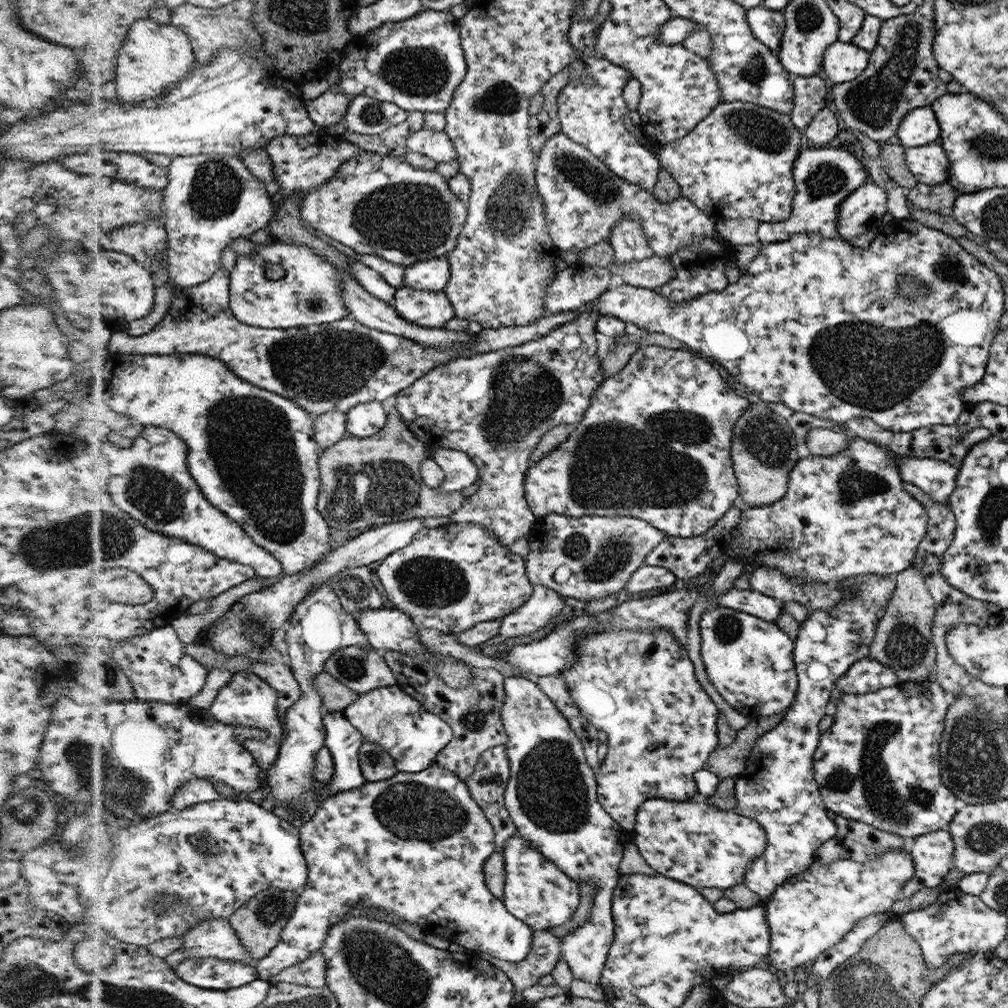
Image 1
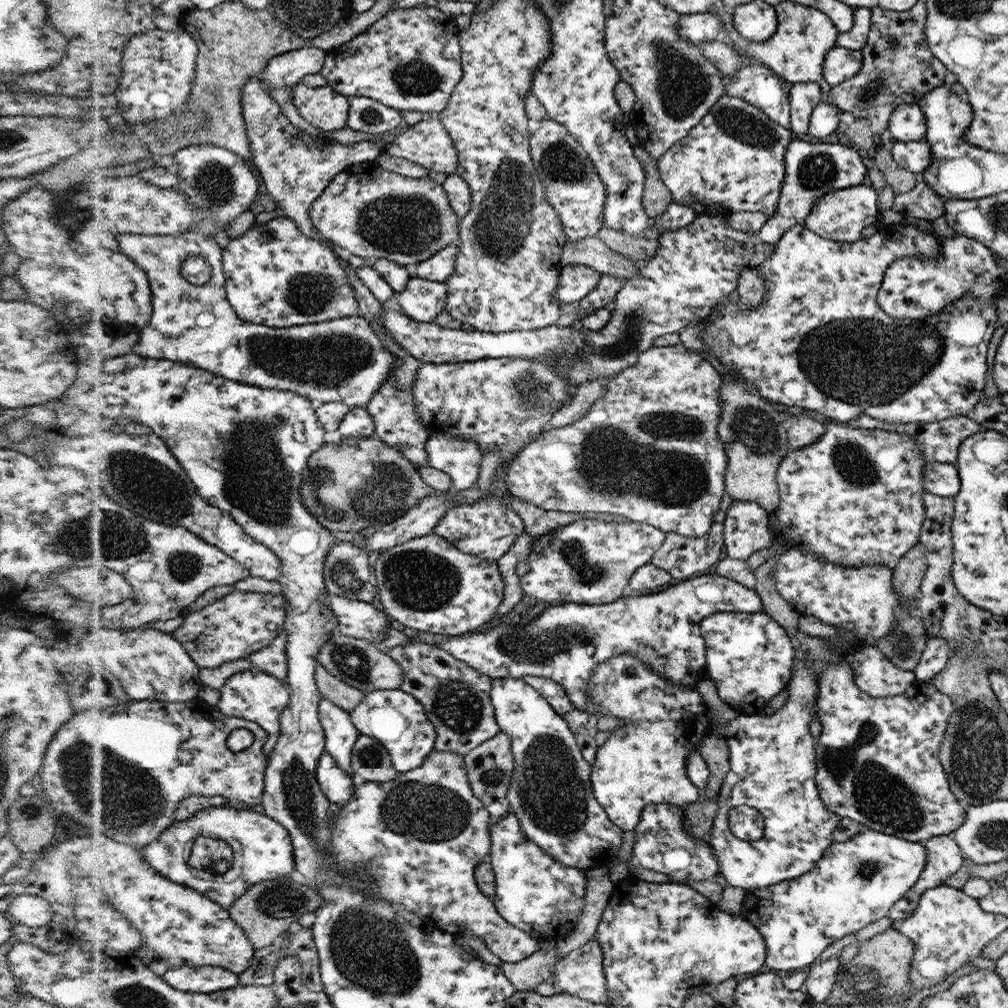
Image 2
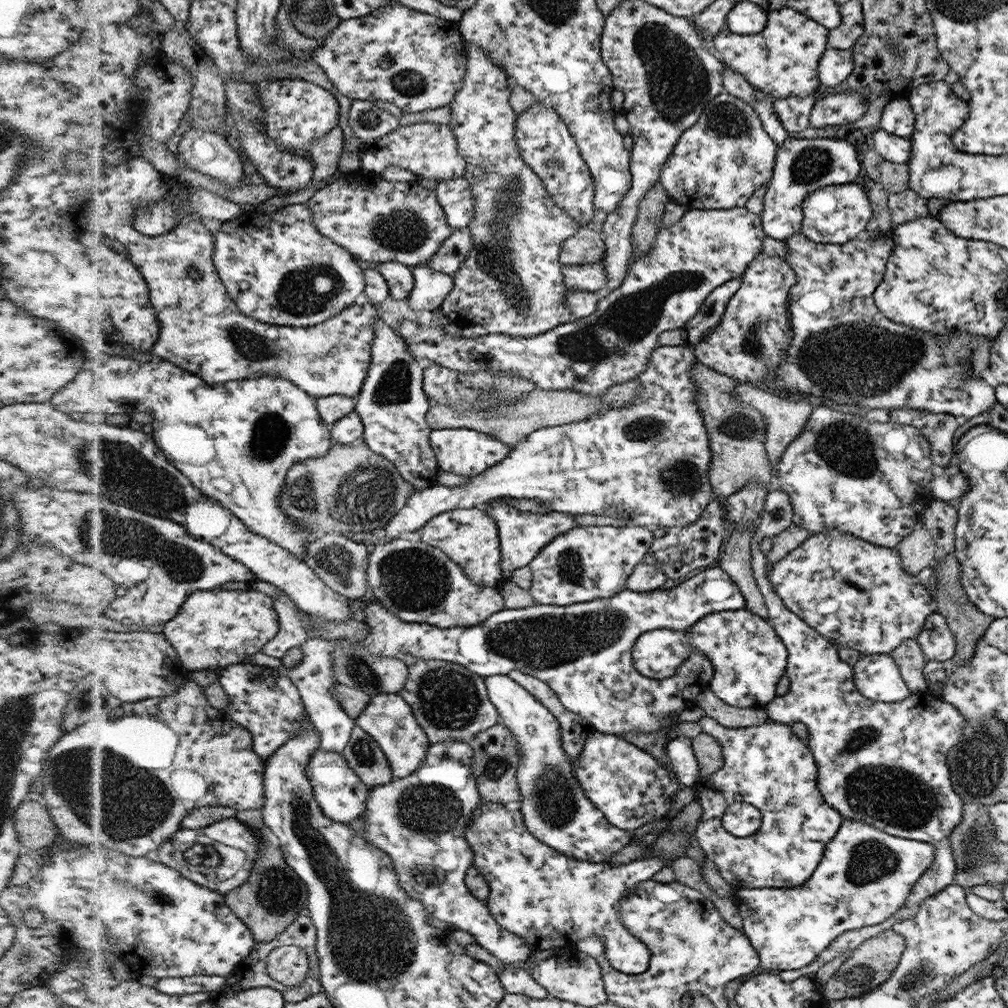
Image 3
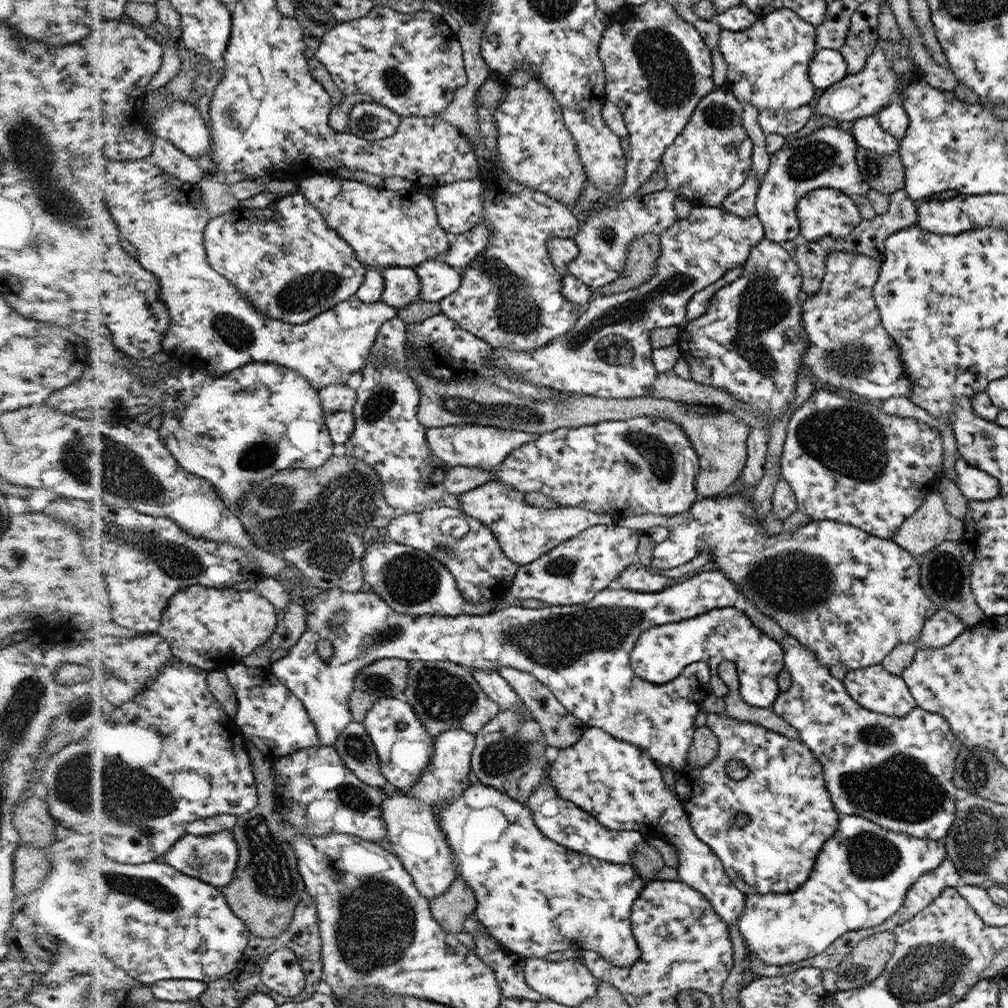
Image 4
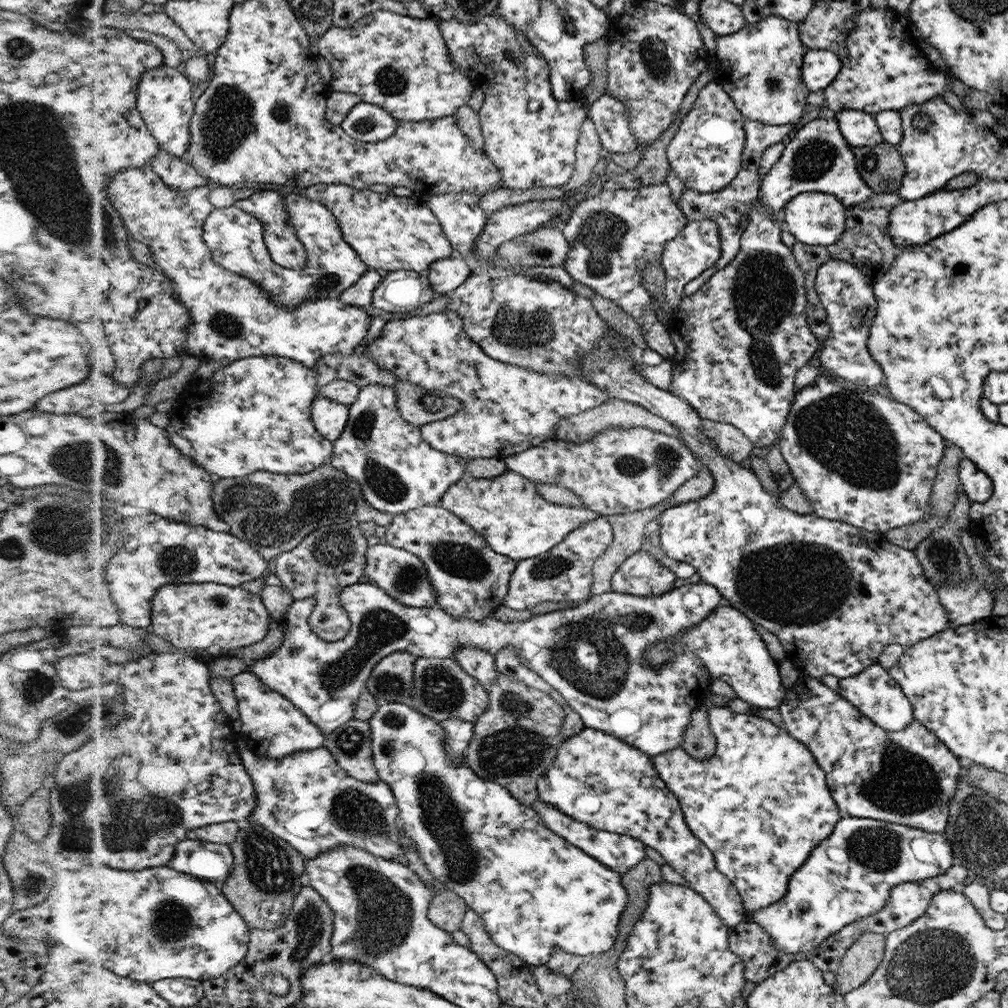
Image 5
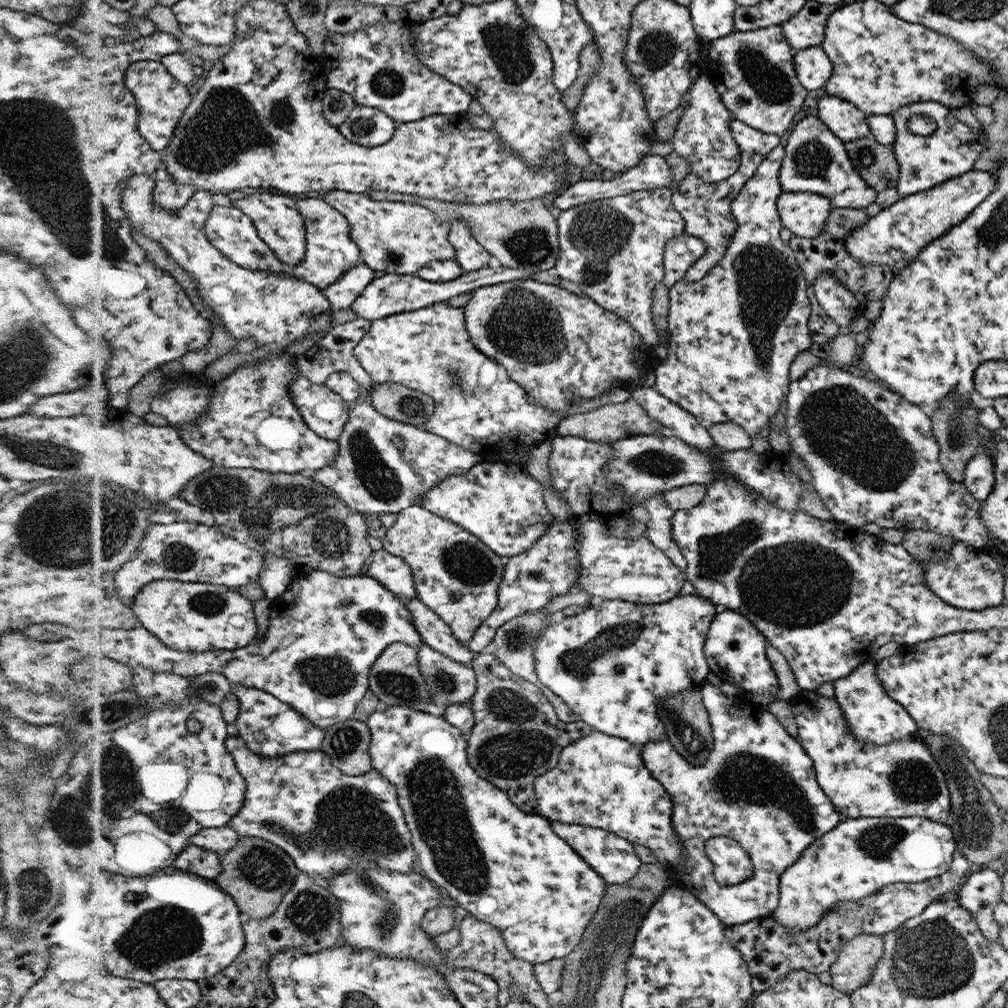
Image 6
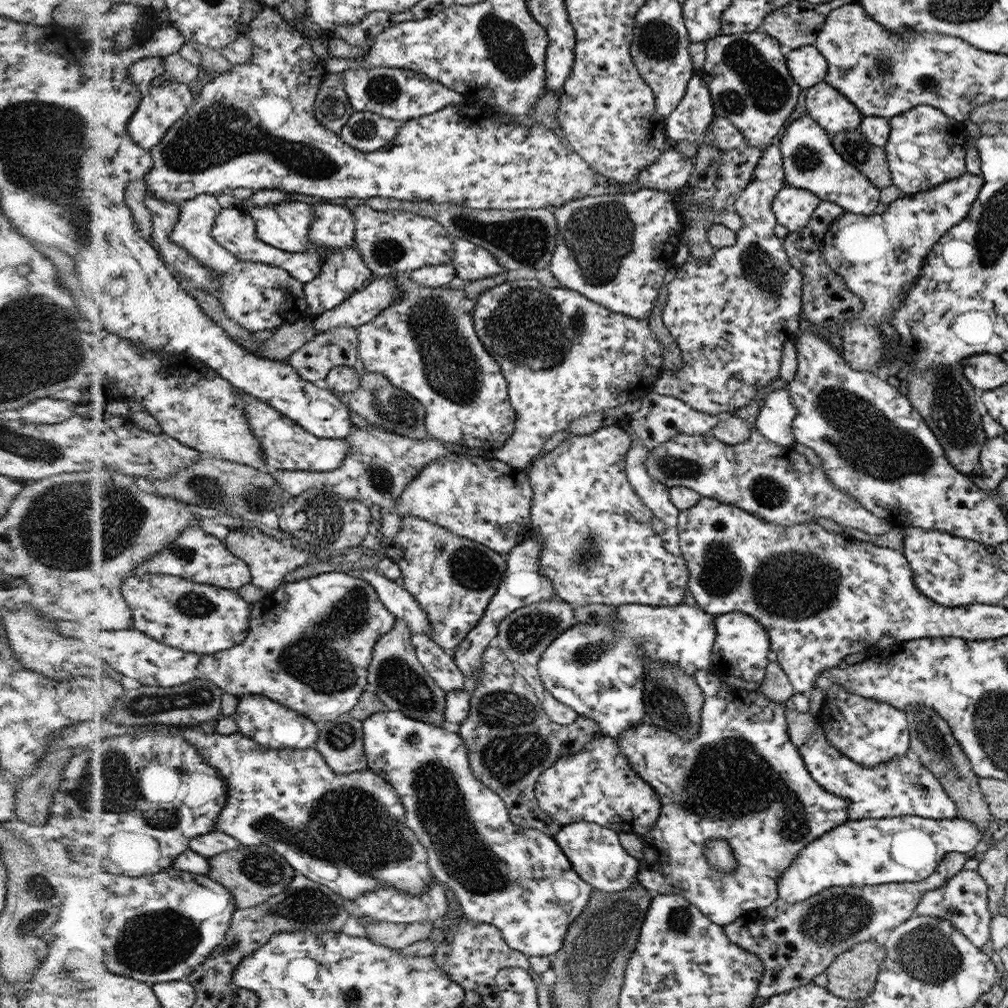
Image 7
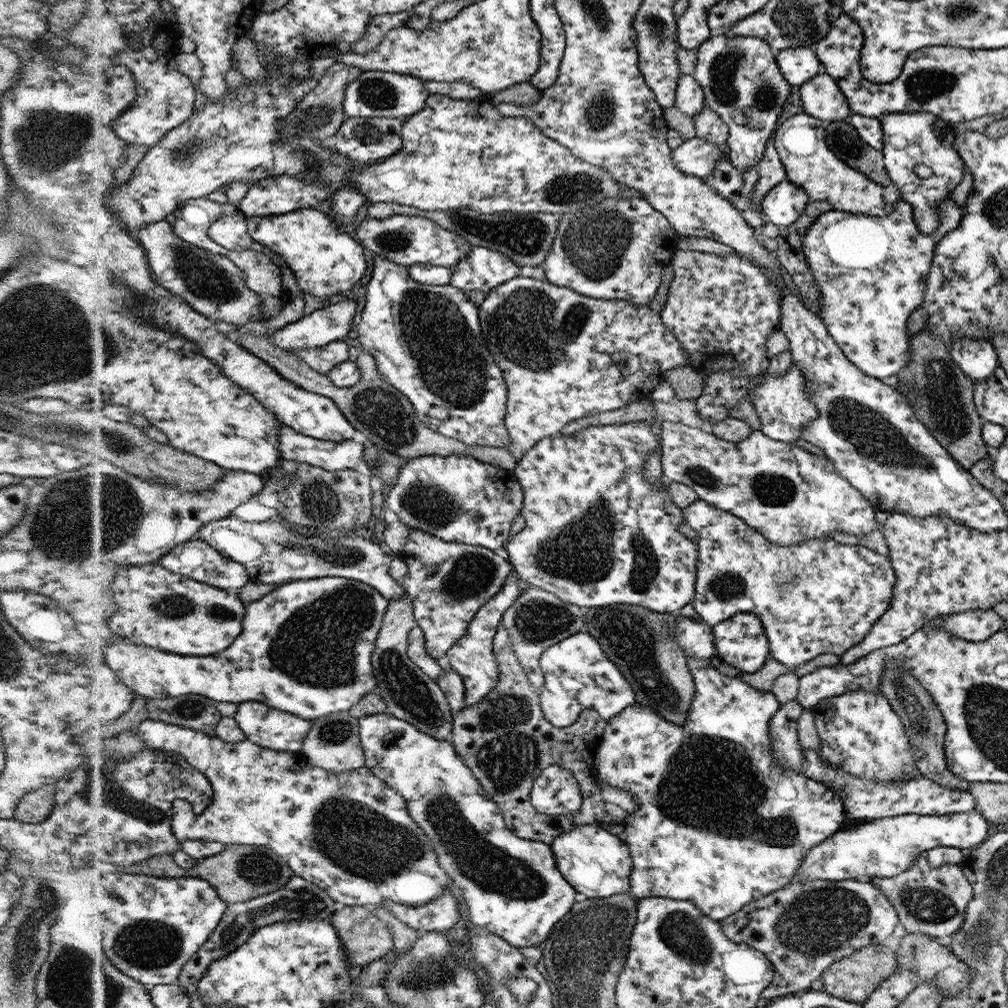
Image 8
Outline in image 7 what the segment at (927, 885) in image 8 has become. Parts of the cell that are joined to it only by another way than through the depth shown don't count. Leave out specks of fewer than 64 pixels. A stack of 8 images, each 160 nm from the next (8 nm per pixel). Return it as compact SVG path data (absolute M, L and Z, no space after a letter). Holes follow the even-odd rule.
M962 869L958 871L949 881L941 887L931 891L924 891L918 902L916 914L918 916L938 917L952 922L964 937L972 941L972 945L980 948L988 940L992 940L991 920L992 913L988 909L988 888L987 881L977 870Z

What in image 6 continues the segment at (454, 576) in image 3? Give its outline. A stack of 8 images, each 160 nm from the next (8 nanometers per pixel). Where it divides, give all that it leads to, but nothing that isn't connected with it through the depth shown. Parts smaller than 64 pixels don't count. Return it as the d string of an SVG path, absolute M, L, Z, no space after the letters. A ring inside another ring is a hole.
M381 548L374 552L366 574L385 584L399 598L414 599L418 595L414 573L404 558L392 555Z

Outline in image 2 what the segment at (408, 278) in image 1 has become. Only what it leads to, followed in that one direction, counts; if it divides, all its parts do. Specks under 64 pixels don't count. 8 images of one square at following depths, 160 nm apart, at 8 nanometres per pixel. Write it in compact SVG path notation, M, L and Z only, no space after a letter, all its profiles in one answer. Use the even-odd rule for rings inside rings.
M458 242L449 244L442 251L436 252L430 259L418 263L412 268L412 276L429 280L445 282L455 272L455 259L459 252Z

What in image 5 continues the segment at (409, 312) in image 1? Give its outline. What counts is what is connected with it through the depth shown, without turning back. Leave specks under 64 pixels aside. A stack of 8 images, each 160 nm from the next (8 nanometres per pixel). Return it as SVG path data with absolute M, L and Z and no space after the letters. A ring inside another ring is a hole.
M448 257L431 264L427 279L438 295L448 294L464 283L470 274L470 268L462 259Z

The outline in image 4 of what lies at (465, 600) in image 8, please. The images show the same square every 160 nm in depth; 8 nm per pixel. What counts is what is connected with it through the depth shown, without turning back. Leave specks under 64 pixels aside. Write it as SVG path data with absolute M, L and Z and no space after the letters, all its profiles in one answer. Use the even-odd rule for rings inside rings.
M438 506L427 507L420 512L403 512L392 520L387 529L386 541L396 541L423 550L432 559L440 561L458 581L464 600L472 604L504 600L519 572L520 567L504 556L502 546L491 528L483 521L464 514L461 509Z

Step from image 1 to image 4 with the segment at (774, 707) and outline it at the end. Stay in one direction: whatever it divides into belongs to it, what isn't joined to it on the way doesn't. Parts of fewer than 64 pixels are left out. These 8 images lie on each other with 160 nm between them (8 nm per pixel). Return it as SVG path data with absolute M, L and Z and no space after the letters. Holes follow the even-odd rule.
M735 607L717 608L714 611L706 611L703 615L686 619L677 623L668 623L659 627L645 630L636 641L630 652L630 667L642 679L654 684L666 684L674 680L684 667L703 663L711 669L711 694L716 697L728 696L727 685L719 675L720 663L730 661L735 664L739 676L740 698L746 704L759 706L760 708L772 707L781 694L777 678L779 672L786 667L786 653L783 645L763 632L747 615Z

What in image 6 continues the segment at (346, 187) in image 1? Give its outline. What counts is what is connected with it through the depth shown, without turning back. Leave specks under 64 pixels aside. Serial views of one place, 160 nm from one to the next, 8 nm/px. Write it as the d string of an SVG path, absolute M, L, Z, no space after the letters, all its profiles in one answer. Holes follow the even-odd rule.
M333 190L324 197L340 209L351 224L351 236L361 250L360 260L378 274L414 274L427 264L455 258L455 247L449 238L451 224L427 208L405 202L372 200L369 194Z

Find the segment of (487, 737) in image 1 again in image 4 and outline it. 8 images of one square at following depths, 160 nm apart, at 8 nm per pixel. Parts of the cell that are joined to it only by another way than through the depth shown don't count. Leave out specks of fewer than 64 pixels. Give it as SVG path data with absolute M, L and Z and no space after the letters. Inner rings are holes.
M418 660L409 661L409 664L410 675L404 691L406 702L413 706L434 738L453 728L475 734L501 711L499 705L480 688L474 674L467 667L450 661Z

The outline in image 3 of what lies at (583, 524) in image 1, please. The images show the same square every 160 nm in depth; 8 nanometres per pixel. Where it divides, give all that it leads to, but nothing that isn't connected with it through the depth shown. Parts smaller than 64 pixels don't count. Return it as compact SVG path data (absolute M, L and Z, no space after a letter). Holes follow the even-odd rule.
M631 523L626 527L577 525L547 544L531 561L529 593L538 605L560 606L617 595L626 588L632 571L644 563L654 539L652 528Z

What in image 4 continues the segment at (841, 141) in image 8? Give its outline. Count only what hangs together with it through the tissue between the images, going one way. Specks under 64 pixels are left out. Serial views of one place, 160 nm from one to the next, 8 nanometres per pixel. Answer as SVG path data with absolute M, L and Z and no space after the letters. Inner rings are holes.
M860 147L858 152L860 172L870 189L891 195L906 187L906 166L899 152L880 154Z

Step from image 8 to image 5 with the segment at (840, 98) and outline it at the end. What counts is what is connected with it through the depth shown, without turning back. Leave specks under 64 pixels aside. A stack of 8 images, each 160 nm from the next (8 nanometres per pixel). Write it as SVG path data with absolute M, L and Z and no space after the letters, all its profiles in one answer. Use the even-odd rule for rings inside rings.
M854 109L840 111L835 114L843 135L853 146L874 146L884 142L878 125L871 114Z

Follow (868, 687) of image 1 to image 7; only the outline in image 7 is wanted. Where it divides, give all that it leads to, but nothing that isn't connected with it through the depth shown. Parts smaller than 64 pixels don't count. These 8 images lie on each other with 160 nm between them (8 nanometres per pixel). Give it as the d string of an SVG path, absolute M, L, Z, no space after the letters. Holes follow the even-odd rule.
M835 684L827 690L824 704L816 717L831 746L866 768L880 766L910 753L907 716L894 705L856 695Z

